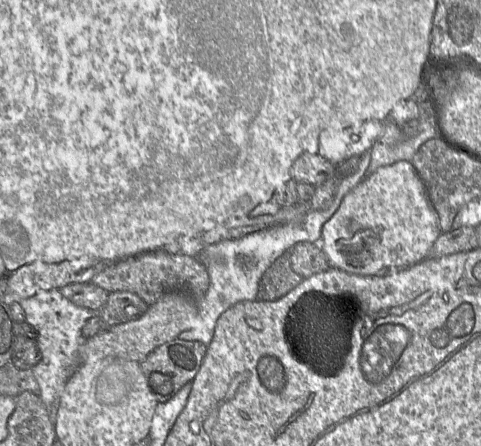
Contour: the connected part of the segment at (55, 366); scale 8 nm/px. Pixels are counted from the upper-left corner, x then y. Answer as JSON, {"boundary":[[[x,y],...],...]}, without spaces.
{"boundary":[[[59,289],[38,291],[34,296],[19,302],[25,310],[26,321],[38,331],[36,345],[41,352],[41,360],[32,367],[32,370],[40,387],[40,398],[55,426],[64,387],[81,365],[80,347],[87,340],[82,334],[82,328],[98,311],[75,305],[64,297]]]}

